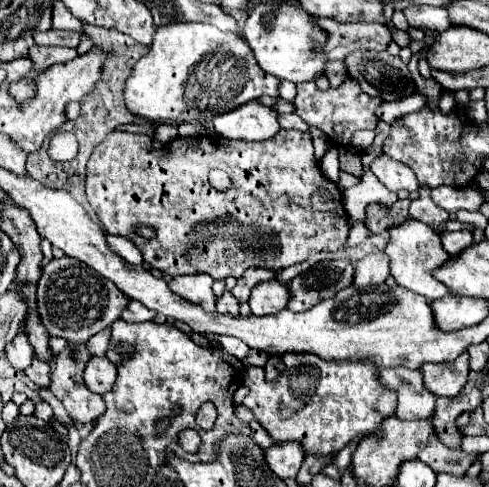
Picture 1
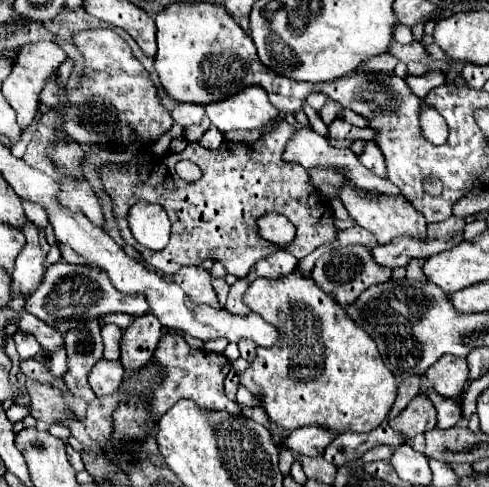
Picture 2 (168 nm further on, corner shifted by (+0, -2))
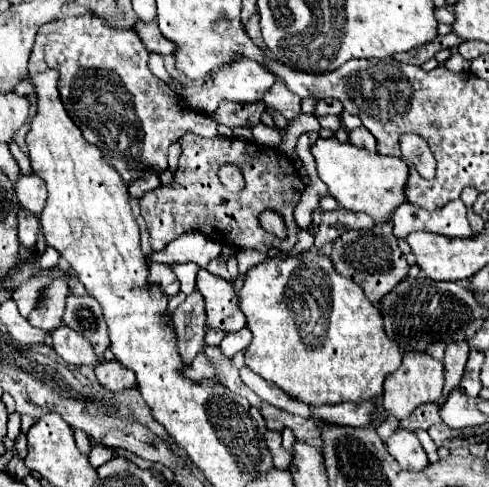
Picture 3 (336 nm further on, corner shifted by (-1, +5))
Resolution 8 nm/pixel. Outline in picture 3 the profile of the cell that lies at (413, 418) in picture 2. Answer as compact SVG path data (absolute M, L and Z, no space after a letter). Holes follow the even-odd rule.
M403 353L403 363L397 371L393 371L385 381L383 407L389 415L397 419L407 419L411 411L423 403L433 403L443 395L443 361L433 359L429 353Z

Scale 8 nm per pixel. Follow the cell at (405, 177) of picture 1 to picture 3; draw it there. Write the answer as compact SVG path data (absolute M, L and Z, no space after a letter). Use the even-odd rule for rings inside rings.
M357 127L357 129L349 131L349 141L357 147L367 149L367 151L377 151L375 149L375 137L371 135L371 131L367 127Z

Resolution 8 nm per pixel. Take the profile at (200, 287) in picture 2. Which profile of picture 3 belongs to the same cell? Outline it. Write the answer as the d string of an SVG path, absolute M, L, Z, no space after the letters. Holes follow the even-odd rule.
M201 269L197 275L197 291L205 297L209 327L221 329L225 333L235 333L245 327L245 317L237 307L237 295L231 281Z

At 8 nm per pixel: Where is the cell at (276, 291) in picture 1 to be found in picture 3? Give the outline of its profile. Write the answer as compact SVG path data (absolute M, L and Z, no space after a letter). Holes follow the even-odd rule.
M305 251L301 255L287 255L285 259L265 259L263 263L251 267L245 273L243 279L243 287L237 293L237 305L241 309L241 313L247 319L247 327L253 333L253 341L245 351L245 363L251 371L255 371L257 375L261 375L267 381L273 381L277 387L281 387L283 391L291 393L293 397L297 397L299 401L305 401L309 405L335 405L335 403L345 403L345 401L367 401L367 399L377 399L383 395L383 381L387 379L389 373L393 373L399 365L401 365L401 357L403 351L399 349L399 345L395 345L395 341L391 341L391 337L387 337L385 329L383 329L383 315L379 313L379 309L367 301L363 289L359 289L359 285L355 285L355 281L349 281L345 277L339 277L339 273L335 273L335 267L331 265L331 259L325 255L319 255L317 251Z

